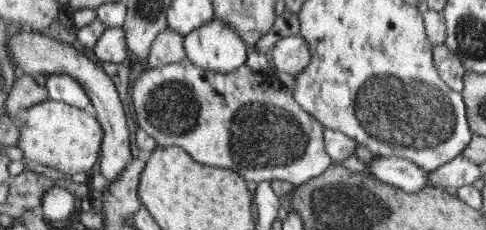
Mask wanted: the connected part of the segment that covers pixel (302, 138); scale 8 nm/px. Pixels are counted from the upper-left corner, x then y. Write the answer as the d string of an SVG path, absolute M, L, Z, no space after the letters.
M183 60L143 71L132 88L132 105L139 128L152 135L158 145L181 146L201 165L233 170L248 182L282 180L298 186L320 177L331 166L331 155L324 150L323 123L296 103L279 75L255 72L248 66L222 74Z

